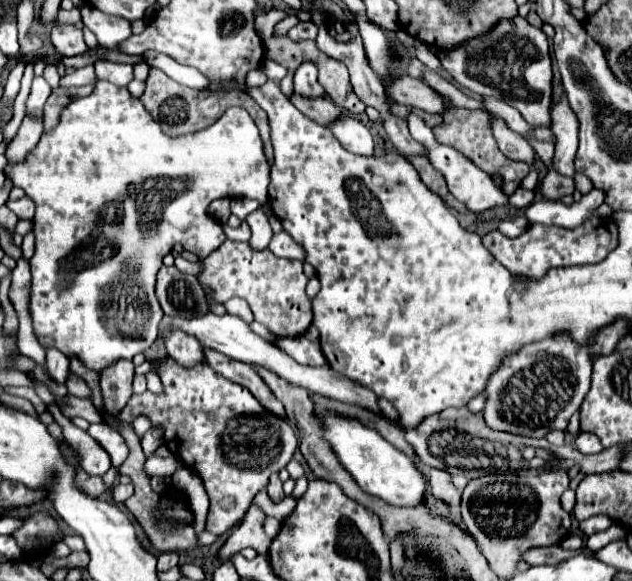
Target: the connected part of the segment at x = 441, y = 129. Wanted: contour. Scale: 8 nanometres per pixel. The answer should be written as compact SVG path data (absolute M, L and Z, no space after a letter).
M452 108L446 116L444 116L444 122L440 126L434 128L434 136L440 144L448 144L456 150L460 150L464 156L468 156L478 168L482 168L484 172L488 174L502 174L504 178L504 194L512 194L520 180L530 172L528 170L528 164L526 162L516 162L516 160L510 160L506 158L502 152L498 152L498 144L492 136L492 130L490 130L490 118L486 112L482 110L466 110L466 108Z

